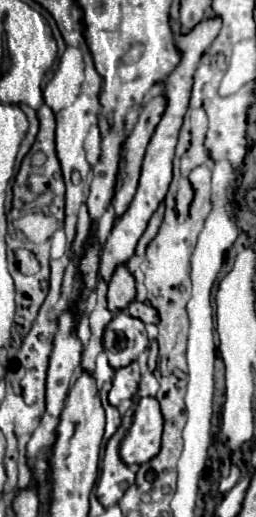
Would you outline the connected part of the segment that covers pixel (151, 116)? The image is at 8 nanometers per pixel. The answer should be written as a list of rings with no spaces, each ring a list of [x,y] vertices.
[[[159,94],[153,100],[145,104],[145,110],[141,112],[131,136],[125,140],[125,146],[121,150],[121,162],[117,172],[117,184],[115,184],[115,196],[113,196],[113,208],[115,216],[121,218],[125,210],[131,204],[131,198],[137,190],[137,180],[141,172],[141,162],[145,156],[145,148],[149,144],[149,138],[165,110],[165,98]]]

